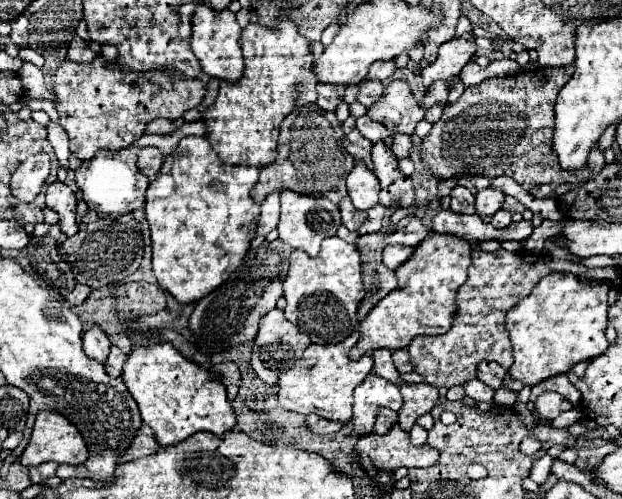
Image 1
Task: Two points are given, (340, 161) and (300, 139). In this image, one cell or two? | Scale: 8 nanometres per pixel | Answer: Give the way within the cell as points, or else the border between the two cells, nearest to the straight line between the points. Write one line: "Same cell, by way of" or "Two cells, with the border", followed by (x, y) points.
Same cell, by way of (322, 146)

